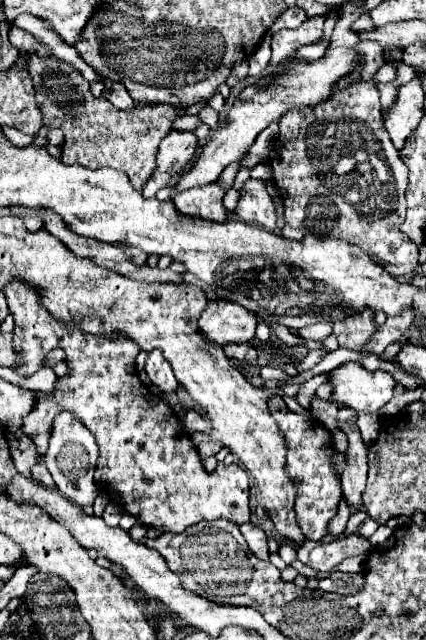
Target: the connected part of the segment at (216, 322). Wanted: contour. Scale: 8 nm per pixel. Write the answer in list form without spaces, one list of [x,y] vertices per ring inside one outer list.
[[[209,301],[199,317],[199,331],[213,343],[249,343],[255,335],[257,315],[233,301]]]

